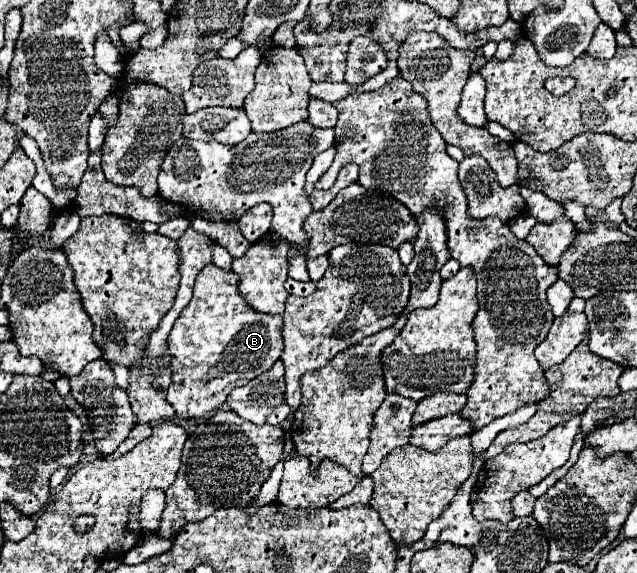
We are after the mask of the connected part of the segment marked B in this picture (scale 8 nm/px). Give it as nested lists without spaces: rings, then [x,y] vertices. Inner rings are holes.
[[[207,264],[195,280],[193,286],[193,298],[187,304],[187,308],[181,312],[181,316],[175,320],[173,330],[169,334],[169,352],[171,352],[171,380],[173,384],[169,386],[167,392],[167,402],[175,408],[179,418],[199,418],[205,416],[213,410],[217,410],[229,392],[237,386],[249,384],[253,378],[259,374],[267,372],[273,368],[273,364],[281,358],[283,354],[283,318],[281,316],[265,316],[243,300],[239,292],[239,278],[223,268],[217,268],[215,264]]]

